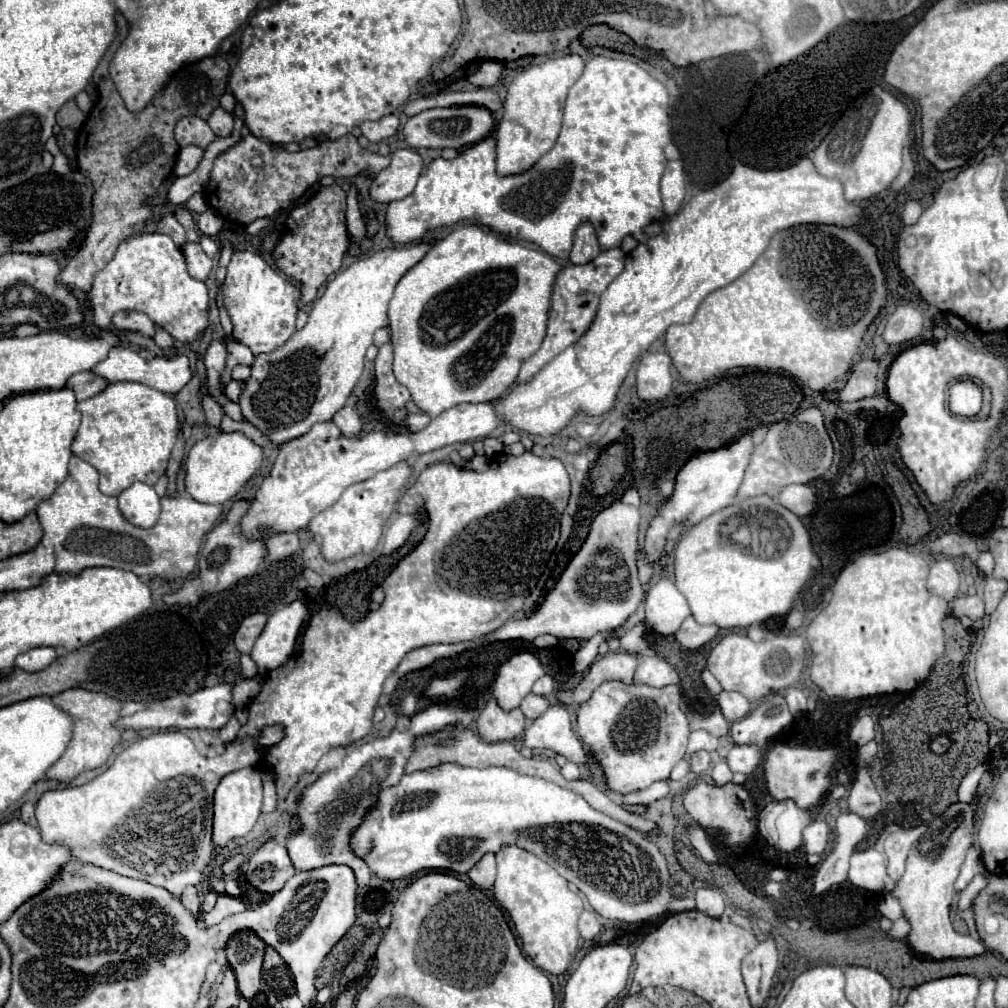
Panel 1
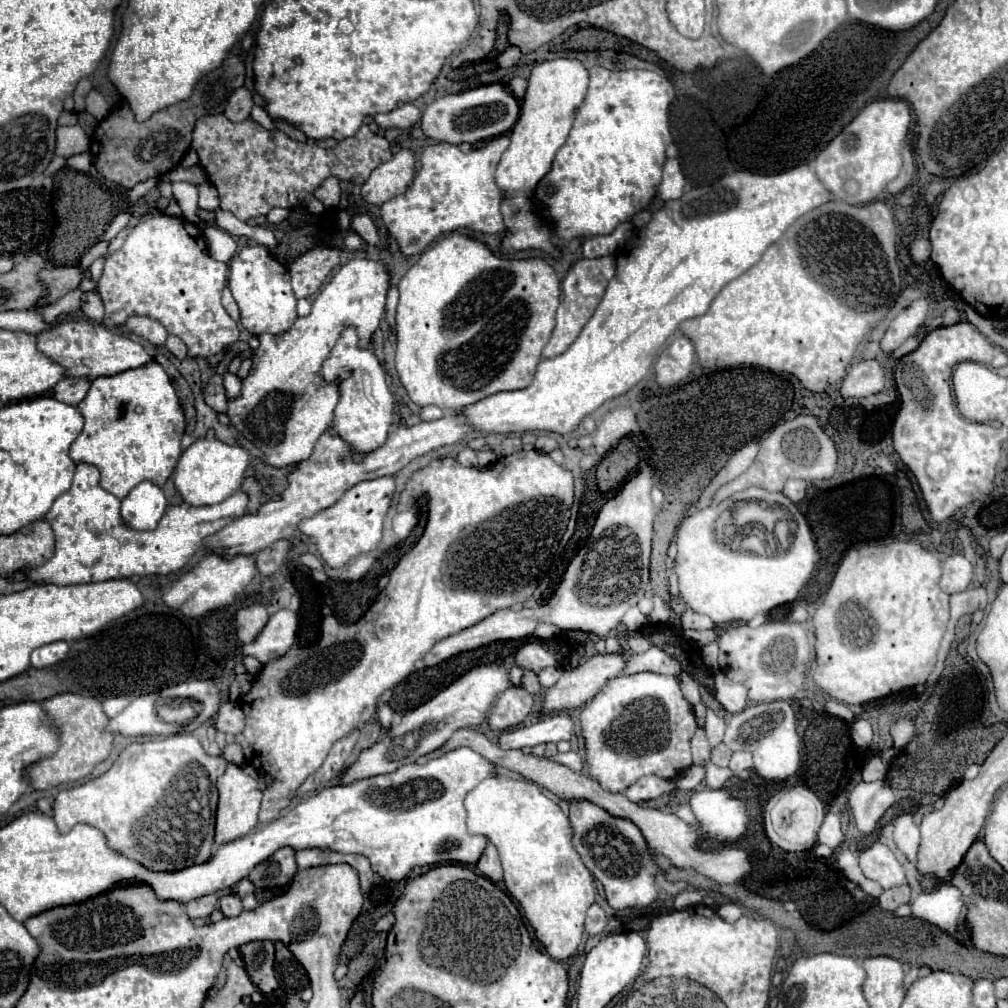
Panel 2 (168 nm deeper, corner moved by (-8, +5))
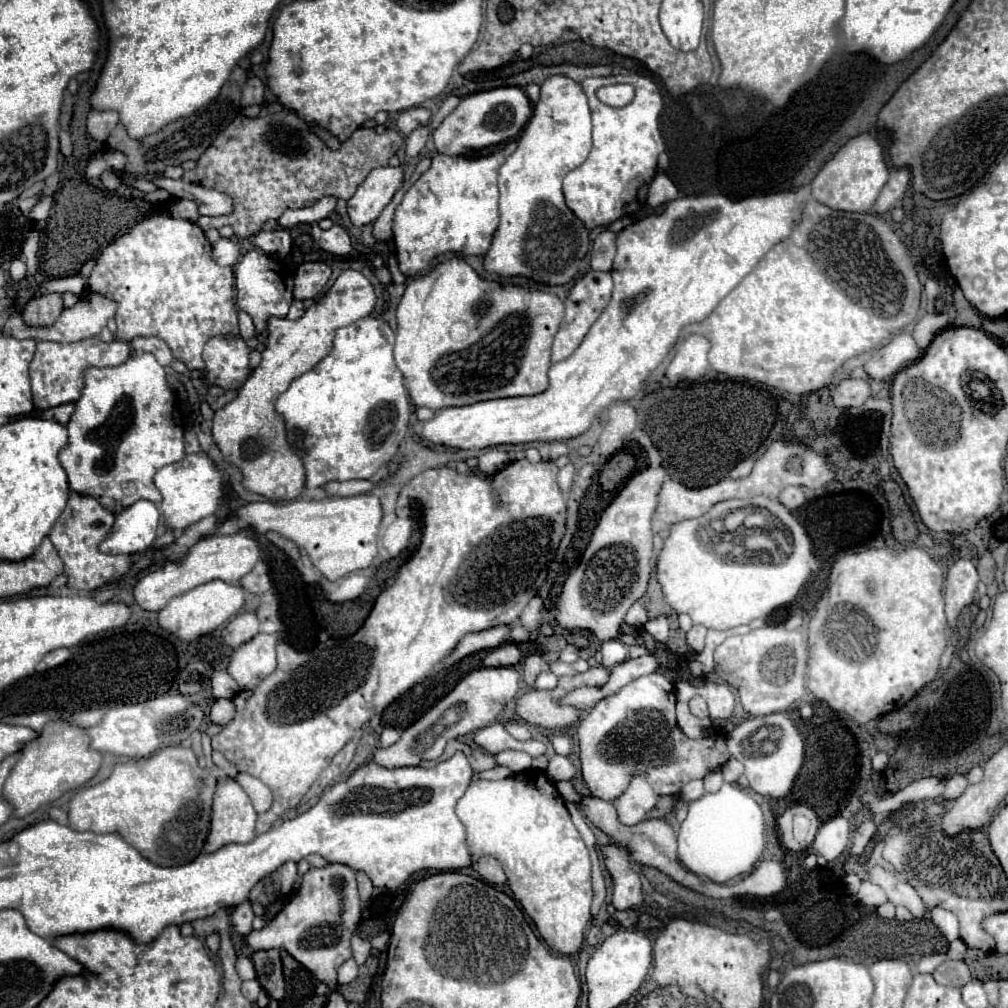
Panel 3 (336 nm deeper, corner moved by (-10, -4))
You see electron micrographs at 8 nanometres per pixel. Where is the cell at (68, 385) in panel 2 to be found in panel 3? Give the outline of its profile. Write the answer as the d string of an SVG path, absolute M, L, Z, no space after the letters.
M72 403L58 405L58 407L52 407L52 409L42 411L42 419L54 419L54 421L66 425L68 419L70 419L70 415L72 415L72 411L74 411L74 405Z

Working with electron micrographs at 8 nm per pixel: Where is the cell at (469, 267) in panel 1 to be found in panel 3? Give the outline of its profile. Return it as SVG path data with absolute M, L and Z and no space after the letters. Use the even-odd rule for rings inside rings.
M448 259L440 265L436 265L428 275L412 279L402 295L402 301L398 305L396 317L398 317L398 329L396 329L396 347L394 347L394 359L398 369L404 373L406 377L406 385L408 385L408 393L412 397L412 403L418 407L428 407L428 409L444 409L444 407L458 407L458 405L470 405L470 403L478 403L478 401L486 401L486 399L500 399L500 397L518 397L518 395L538 395L542 391L546 391L548 387L548 369L552 365L550 361L550 347L554 341L554 335L560 327L564 315L564 305L562 301L554 295L554 293L546 293L546 291L538 291L538 289L528 289L528 287L516 287L516 285L506 285L500 287L494 281L484 281L476 275L476 271L466 265L462 259ZM454 323L466 323L470 333L468 337L450 337L450 329Z

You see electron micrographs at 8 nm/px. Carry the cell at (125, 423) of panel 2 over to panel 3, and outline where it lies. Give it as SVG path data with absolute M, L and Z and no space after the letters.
M134 353L118 367L88 367L82 395L66 423L68 445L58 453L60 465L68 475L68 487L74 493L90 495L110 513L118 515L140 499L160 503L162 495L154 485L154 475L164 465L184 457L182 413L174 392L166 385L164 367L150 353Z

